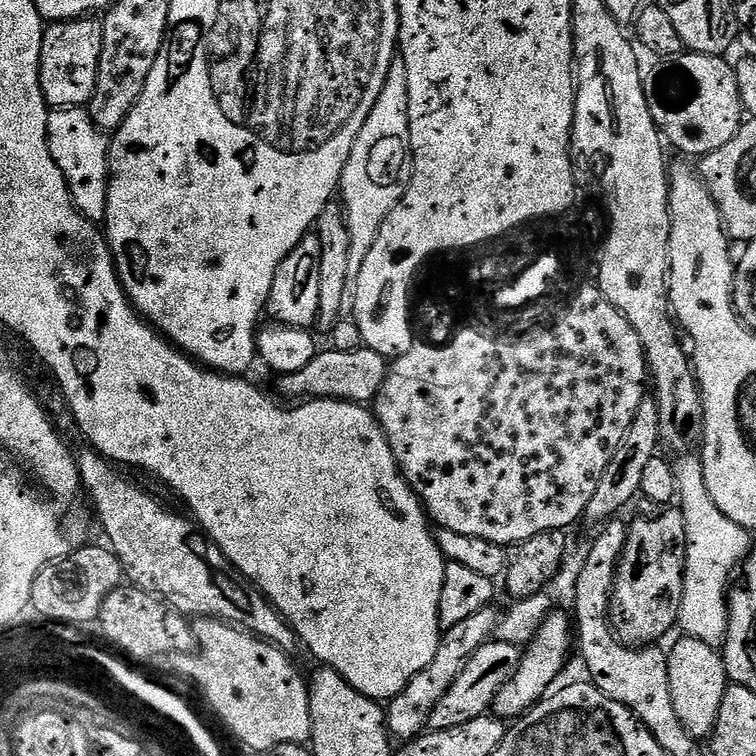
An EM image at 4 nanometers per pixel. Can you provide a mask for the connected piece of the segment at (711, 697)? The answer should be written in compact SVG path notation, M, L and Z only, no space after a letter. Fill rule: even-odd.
M681 635L679 639L680 641L673 648L667 649L670 698L674 698L674 710L678 718L682 718L682 726L686 726L686 730L690 730L692 736L708 738L711 737L714 726L718 722L718 712L722 710L722 698L730 683L728 672L724 669L724 658L711 644L686 635Z

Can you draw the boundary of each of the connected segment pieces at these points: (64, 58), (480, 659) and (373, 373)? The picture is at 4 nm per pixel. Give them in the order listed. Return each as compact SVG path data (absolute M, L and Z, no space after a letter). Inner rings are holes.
M99 19L58 20L45 27L40 59L40 85L49 109L87 105L98 82L103 49L104 26Z
M495 638L488 641L479 648L466 662L462 674L446 690L442 702L434 706L434 710L428 719L428 728L432 730L450 730L454 726L462 726L465 722L474 722L474 718L489 715L490 709L495 705L498 698L498 690L506 686L514 678L514 674L520 665L521 649L515 648L512 644L507 644Z
M363 346L358 350L327 351L317 351L315 358L306 362L302 370L294 370L294 374L280 376L277 379L275 391L281 397L289 396L289 401L292 402L311 398L314 400L349 400L352 404L371 405L388 377L389 357L378 354L378 350L370 350Z

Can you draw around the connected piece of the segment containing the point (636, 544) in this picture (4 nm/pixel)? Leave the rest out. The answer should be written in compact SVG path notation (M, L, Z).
M679 510L661 511L658 518L636 518L628 524L626 546L612 587L612 627L629 646L652 646L677 627L686 570L686 522Z

